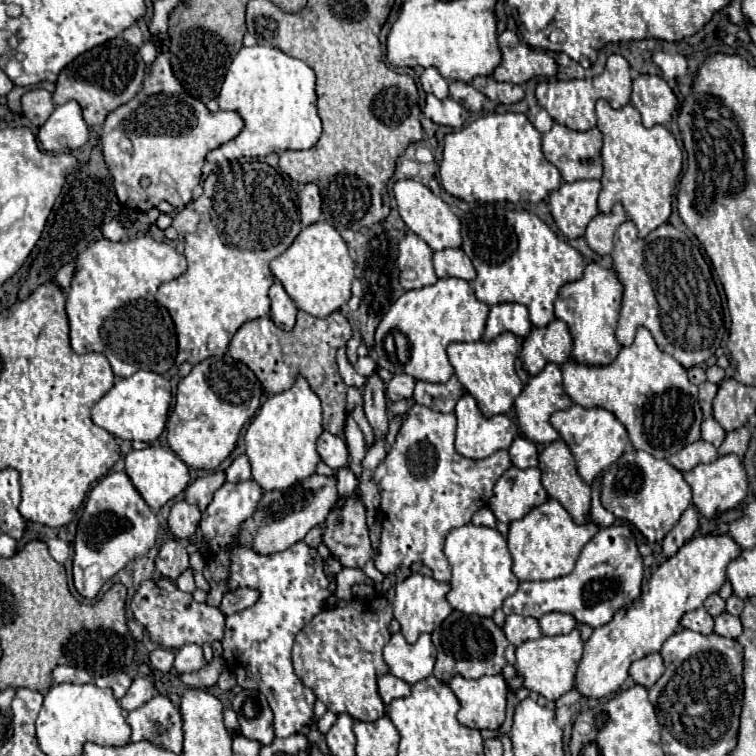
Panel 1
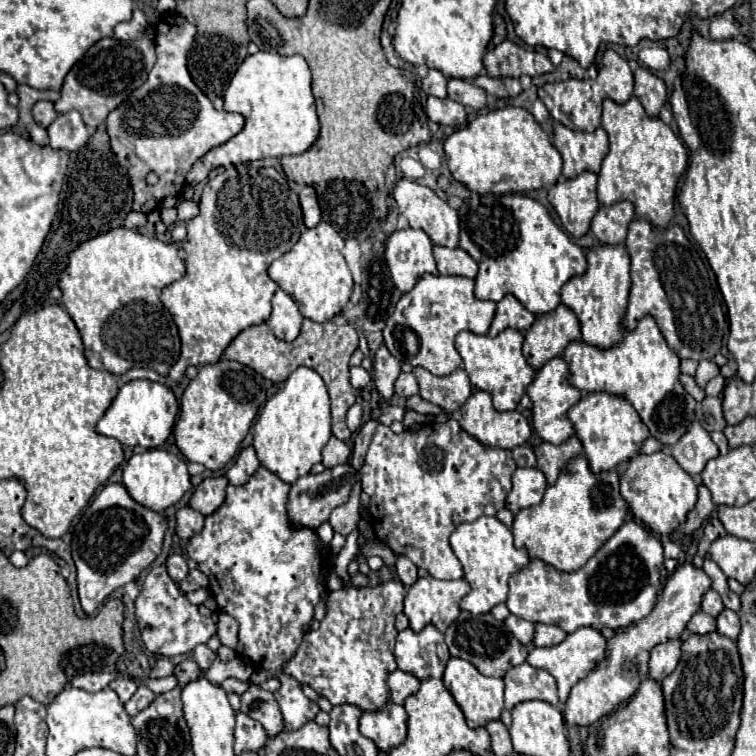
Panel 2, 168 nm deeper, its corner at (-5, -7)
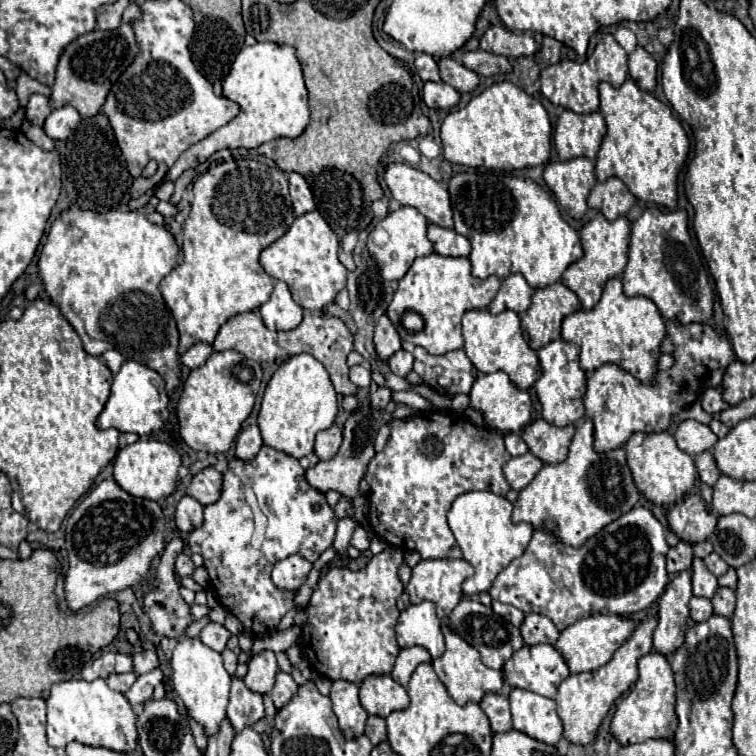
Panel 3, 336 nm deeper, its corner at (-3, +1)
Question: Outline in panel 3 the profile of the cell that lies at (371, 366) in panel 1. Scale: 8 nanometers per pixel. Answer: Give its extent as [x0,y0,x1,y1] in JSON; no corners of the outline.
[351,366,371,388]

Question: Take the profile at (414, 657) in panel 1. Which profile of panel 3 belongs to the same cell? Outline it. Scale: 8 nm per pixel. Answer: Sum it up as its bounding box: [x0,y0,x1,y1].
[395,602,445,660]

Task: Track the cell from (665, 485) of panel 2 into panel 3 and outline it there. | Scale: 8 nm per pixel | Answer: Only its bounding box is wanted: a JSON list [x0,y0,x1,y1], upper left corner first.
[625,432,697,506]

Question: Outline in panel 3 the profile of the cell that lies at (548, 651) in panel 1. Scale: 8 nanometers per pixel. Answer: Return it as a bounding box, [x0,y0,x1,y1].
[553,614,635,674]

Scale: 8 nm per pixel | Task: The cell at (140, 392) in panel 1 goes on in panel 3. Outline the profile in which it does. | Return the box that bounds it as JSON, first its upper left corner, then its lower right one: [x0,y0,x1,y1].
[97,360,169,436]

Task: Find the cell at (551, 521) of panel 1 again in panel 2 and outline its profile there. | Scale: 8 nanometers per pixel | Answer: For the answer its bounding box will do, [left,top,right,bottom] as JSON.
[511,454,629,572]

